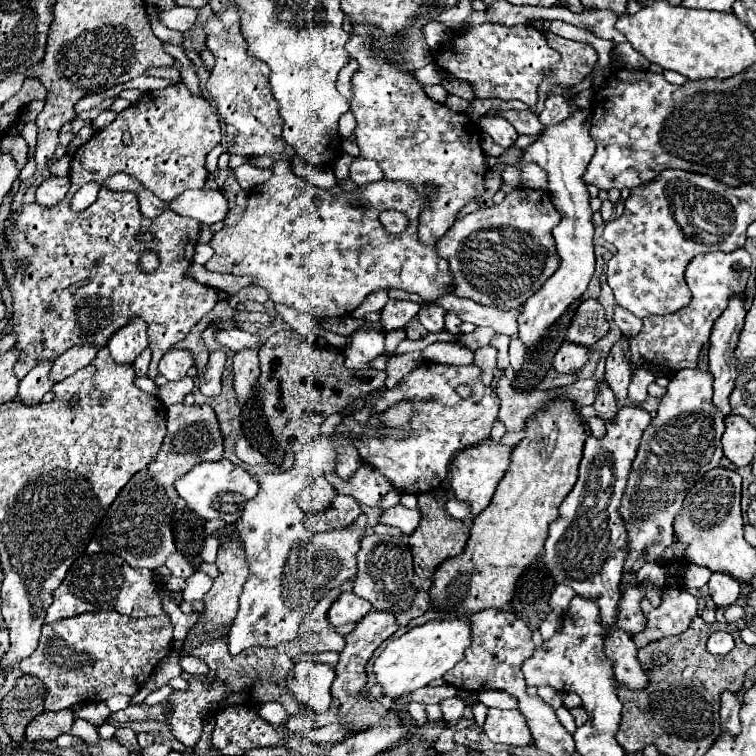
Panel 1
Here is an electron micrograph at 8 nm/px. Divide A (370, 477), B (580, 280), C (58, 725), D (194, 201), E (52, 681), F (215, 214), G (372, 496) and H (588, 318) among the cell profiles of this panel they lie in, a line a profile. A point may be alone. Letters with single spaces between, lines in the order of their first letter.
A G
B
C
D F
E
H

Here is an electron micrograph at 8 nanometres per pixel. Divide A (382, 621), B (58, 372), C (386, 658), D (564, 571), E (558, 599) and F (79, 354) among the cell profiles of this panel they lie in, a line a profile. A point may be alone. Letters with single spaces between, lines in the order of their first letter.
A
B F
C
D
E

